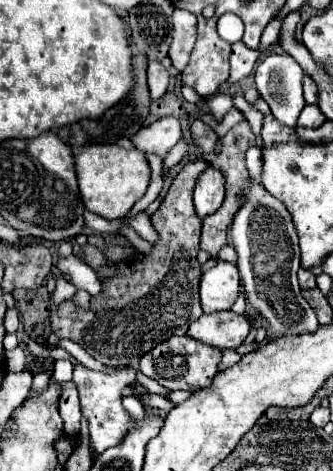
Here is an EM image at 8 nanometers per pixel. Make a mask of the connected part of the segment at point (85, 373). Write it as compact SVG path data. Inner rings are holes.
M75 363L75 371L73 371L73 383L79 391L79 399L81 399L81 411L83 415L89 419L89 437L93 443L93 449L97 453L103 453L105 449L119 445L123 441L123 437L137 427L137 423L133 421L133 417L123 409L121 405L121 391L131 385L137 377L137 369L135 367L115 367L109 373L105 371L93 371L87 369L81 363Z

